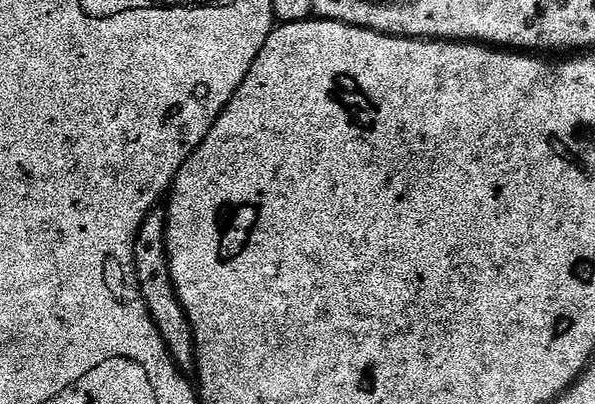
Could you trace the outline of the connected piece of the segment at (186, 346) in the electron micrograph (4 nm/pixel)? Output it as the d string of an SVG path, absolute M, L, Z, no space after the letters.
M154 207L149 210L145 222L137 232L137 278L141 283L141 293L145 302L153 312L153 320L157 322L157 330L163 335L169 352L173 354L178 365L188 366L195 357L193 348L193 330L189 328L189 319L185 309L177 300L177 295L169 276L169 263L165 252L165 218L166 210Z

